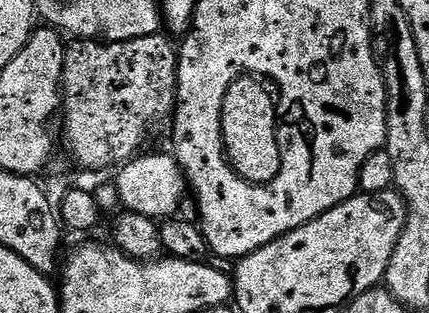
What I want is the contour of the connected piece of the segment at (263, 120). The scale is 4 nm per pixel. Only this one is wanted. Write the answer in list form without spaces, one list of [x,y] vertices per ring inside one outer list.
[[[251,75],[233,80],[223,98],[220,130],[225,157],[233,173],[251,184],[268,184],[281,169],[280,143],[277,141],[278,108],[261,79]]]

